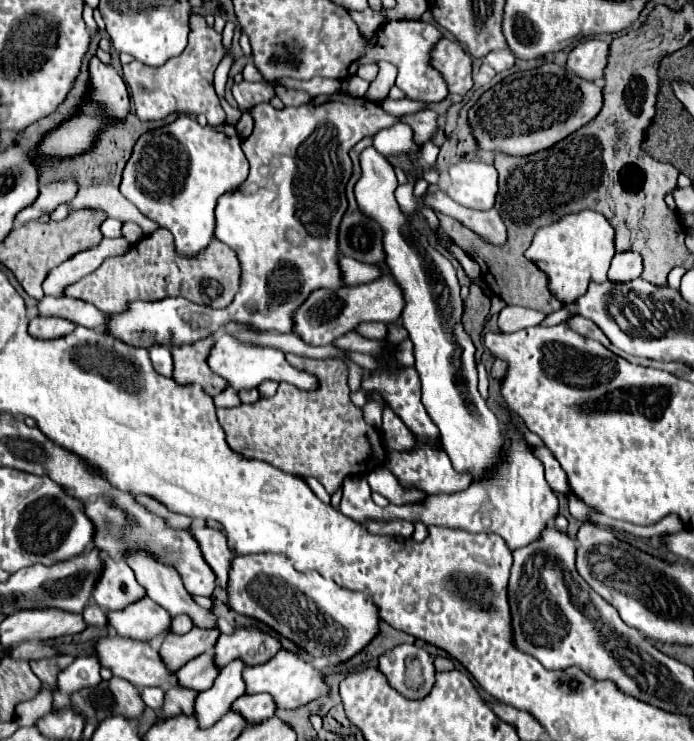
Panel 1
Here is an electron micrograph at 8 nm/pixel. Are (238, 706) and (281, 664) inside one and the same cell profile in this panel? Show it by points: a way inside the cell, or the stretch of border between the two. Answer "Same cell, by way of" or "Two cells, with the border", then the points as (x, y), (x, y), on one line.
Two cells, with the border (246, 693), (268, 693), (268, 695), (271, 695), (275, 699), (275, 704), (277, 705), (278, 709)

